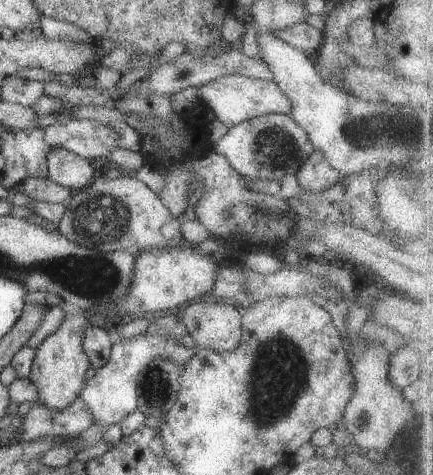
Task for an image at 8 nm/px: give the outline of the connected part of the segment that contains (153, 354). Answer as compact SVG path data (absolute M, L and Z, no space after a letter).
M140 333L131 338L119 337L112 345L108 362L86 381L80 392L93 416L93 423L101 424L106 432L111 424L120 424L129 412L137 408L137 376L154 359L162 358L185 365L195 354L196 349L184 347L172 335Z

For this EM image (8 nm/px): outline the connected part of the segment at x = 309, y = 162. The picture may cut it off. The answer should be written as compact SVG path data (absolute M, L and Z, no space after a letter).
M316 148L294 175L302 190L312 192L330 188L332 184L344 178L329 163L323 152Z

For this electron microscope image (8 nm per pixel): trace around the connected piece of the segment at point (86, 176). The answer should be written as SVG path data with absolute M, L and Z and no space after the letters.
M62 147L47 152L47 169L48 178L64 188L68 186L72 192L79 191L94 179L94 168L90 161Z

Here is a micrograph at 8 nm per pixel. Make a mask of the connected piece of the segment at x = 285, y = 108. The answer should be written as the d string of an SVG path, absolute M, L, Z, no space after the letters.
M224 75L197 88L200 99L215 114L215 118L228 128L246 119L253 119L270 113L284 113L291 116L292 103L283 90L272 81L258 80L242 75Z

